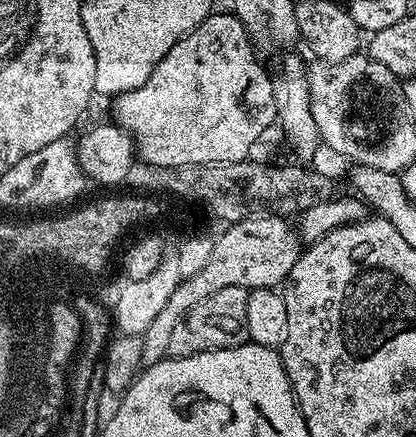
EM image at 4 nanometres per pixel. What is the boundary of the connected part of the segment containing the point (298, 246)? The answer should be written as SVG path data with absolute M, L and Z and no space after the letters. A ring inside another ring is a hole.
M251 214L237 224L229 225L222 237L215 239L214 249L208 262L192 277L179 279L178 285L164 302L164 310L156 314L156 318L141 333L144 342L143 365L149 366L167 359L172 330L176 330L176 322L192 310L192 306L204 302L211 294L220 290L228 290L228 286L240 286L244 289L272 288L285 285L292 266L296 266L299 256L304 251L303 241L293 227L286 228L287 221L273 214Z

